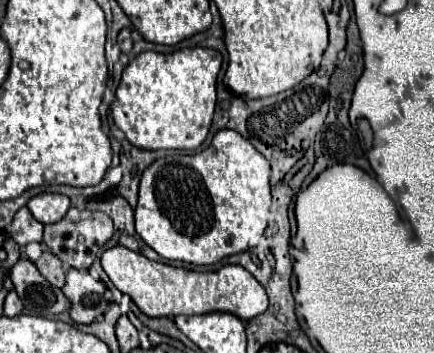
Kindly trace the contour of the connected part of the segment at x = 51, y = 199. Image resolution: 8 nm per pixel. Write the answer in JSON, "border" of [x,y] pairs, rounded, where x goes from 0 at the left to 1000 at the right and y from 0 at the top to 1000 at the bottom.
{"border":[[[85,550],[62,572],[62,589],[94,635],[118,635],[141,623],[164,584],[164,567],[145,550]]]}

